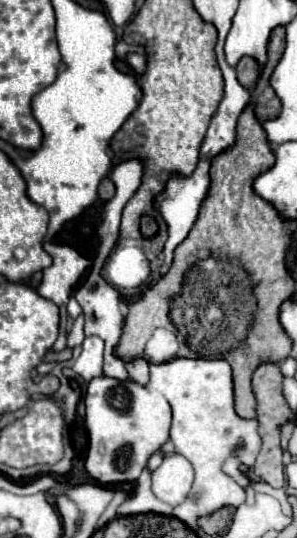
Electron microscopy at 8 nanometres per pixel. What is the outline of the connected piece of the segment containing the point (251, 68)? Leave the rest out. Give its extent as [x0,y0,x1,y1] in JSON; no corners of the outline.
[237,57,259,89]

